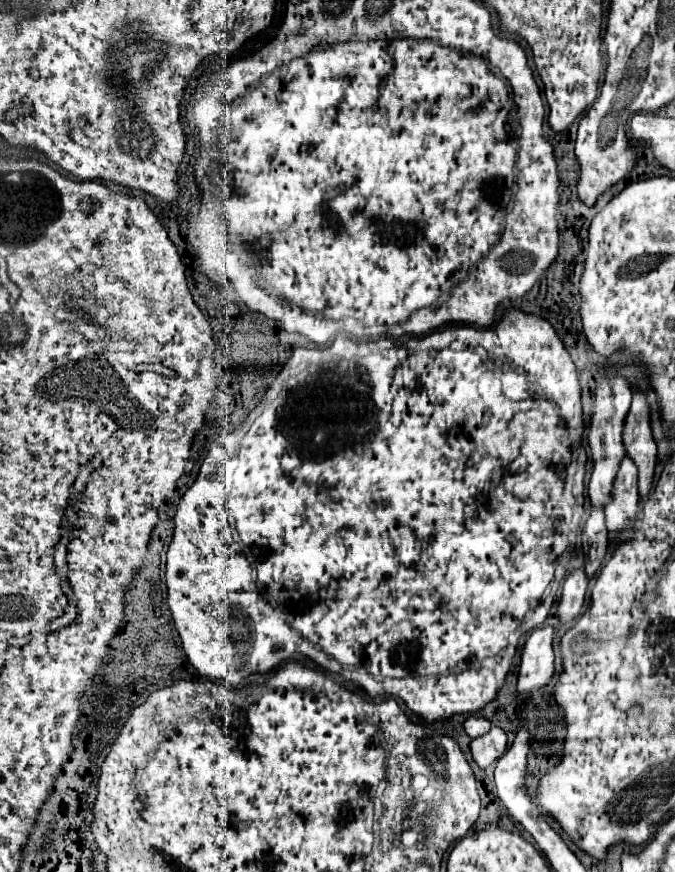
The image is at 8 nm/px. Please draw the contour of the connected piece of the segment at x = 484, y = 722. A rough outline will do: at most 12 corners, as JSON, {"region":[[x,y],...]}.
{"region":[[478,714],[468,716],[464,730],[470,738],[486,734],[490,720]]}

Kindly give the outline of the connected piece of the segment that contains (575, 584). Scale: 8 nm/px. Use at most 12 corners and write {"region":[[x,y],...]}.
{"region":[[574,570],[562,588],[560,624],[572,622],[584,606],[588,580]]}

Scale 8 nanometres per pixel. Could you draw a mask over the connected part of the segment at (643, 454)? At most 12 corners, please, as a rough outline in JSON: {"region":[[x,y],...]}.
{"region":[[634,392],[624,446],[638,468],[638,494],[652,488],[656,442],[646,396]]}

